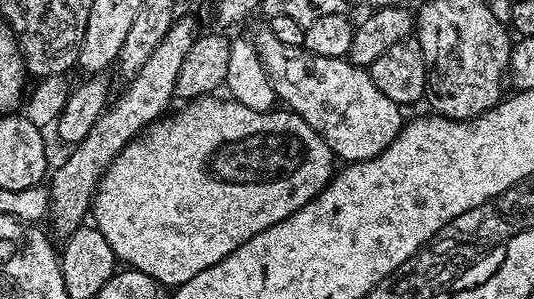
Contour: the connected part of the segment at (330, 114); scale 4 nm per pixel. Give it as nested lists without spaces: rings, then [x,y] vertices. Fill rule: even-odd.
[[[268,27],[257,29],[252,44],[277,98],[317,130],[339,160],[349,163],[378,157],[402,129],[401,106],[376,87],[365,68],[347,58],[316,56],[296,43],[284,45]]]

